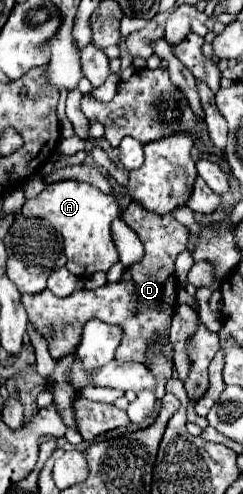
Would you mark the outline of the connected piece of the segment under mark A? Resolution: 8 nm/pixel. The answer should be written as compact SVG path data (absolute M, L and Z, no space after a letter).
M76 179L46 183L44 191L34 199L28 199L22 207L24 217L48 219L56 231L60 231L64 239L64 253L68 257L66 269L78 277L108 271L118 261L118 251L110 233L110 223L118 217L118 213L120 209L114 195L102 193L100 189Z

